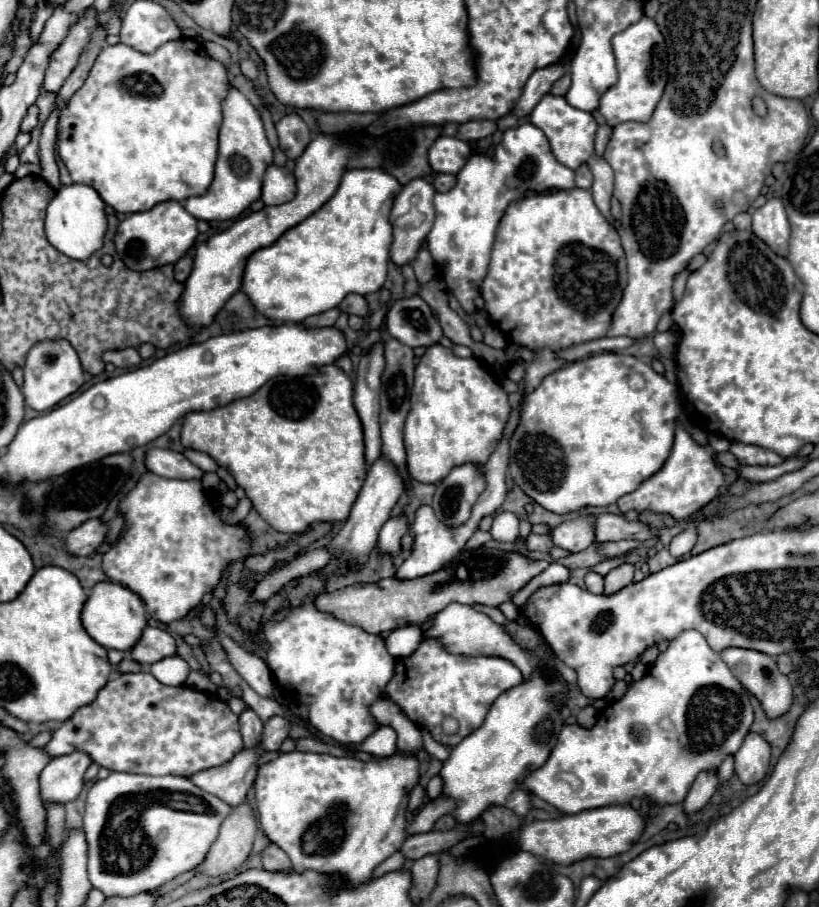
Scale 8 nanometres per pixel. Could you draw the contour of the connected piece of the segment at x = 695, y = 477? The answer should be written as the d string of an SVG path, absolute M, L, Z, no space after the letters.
M685 414L679 416L679 426L675 430L675 444L663 468L653 476L649 476L645 482L641 482L641 486L635 492L619 498L617 506L621 508L621 512L653 510L653 512L667 512L675 520L681 520L699 512L713 498L717 498L719 486L723 486L723 472L717 468L713 454L709 454L687 434L683 422L685 422Z

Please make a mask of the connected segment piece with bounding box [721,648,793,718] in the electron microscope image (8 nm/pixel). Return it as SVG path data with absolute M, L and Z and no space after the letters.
M725 648L721 652L721 658L727 662L727 666L733 670L733 674L739 678L739 682L763 704L763 710L769 718L777 718L785 714L793 702L793 688L785 674L779 672L777 662L773 656L767 656L763 652L755 652L749 648Z

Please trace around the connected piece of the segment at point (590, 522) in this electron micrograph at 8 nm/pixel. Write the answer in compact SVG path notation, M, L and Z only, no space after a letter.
M581 514L573 520L565 520L551 532L555 546L561 546L569 552L581 552L595 540L595 516Z

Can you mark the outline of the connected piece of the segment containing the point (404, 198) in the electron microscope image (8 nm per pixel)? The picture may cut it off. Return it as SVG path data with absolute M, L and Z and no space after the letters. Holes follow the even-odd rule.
M415 178L407 186L403 186L401 194L395 198L395 206L393 206L393 212L391 212L393 242L391 242L391 248L389 248L389 256L397 266L413 262L419 248L421 248L421 244L423 244L423 240L427 238L427 232L431 230L433 218L435 218L433 194L435 194L435 188L427 180ZM397 214L403 216L403 218L397 218Z

